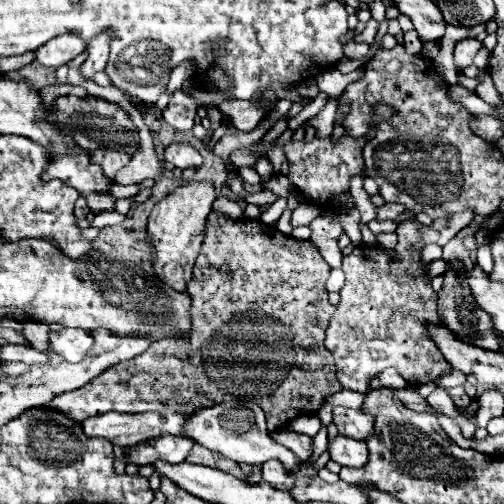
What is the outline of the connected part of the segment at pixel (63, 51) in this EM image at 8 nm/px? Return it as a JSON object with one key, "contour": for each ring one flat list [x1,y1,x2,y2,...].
{"contour":[[58,36,56,40,50,40,48,44,40,46,36,54,36,62,46,68,60,68,68,60,72,60,76,54,84,52,84,42,76,36]]}

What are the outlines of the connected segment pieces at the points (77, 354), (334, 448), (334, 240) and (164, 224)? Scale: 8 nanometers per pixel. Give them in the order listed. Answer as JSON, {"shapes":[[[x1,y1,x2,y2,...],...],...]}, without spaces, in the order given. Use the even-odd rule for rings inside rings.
{"shapes":[[[64,328,58,334,50,334,50,348,60,354,66,362,80,362,92,350,94,340,88,332,80,332,74,328]],[[338,434,334,440,330,440,328,444,330,450,330,458,342,466,348,468,364,468,368,462,368,448,364,444,364,440,354,440,348,436]],[[326,212,326,214,318,216,316,220,312,220,310,228,312,228,310,238,320,248,324,260,328,260,328,264,332,268,340,268,342,266,342,252,338,248,338,236,344,230,340,226,338,214,336,212]],[[190,182,178,186,174,192,170,192,166,198,162,198,148,216,146,226,146,240,152,244,152,268,156,276,172,286,178,292,186,292,188,282,192,280,192,268,194,260,200,252,202,244,202,232,206,216,210,214,212,202,216,194,210,182]]]}

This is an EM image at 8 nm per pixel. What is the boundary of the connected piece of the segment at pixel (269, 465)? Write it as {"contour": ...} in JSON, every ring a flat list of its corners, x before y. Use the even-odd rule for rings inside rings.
{"contour":[[268,460,262,464,262,480,268,482,272,488,292,488,292,478,288,476,288,472,284,472,284,468,280,468,280,462,278,460]]}

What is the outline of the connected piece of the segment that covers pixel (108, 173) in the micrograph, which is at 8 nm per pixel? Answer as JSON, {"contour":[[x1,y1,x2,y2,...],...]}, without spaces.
{"contour":[[90,150,88,156,90,156,90,162,102,166,104,176,108,180,114,180,116,172,122,170,130,162,130,154,120,152,120,150]]}

